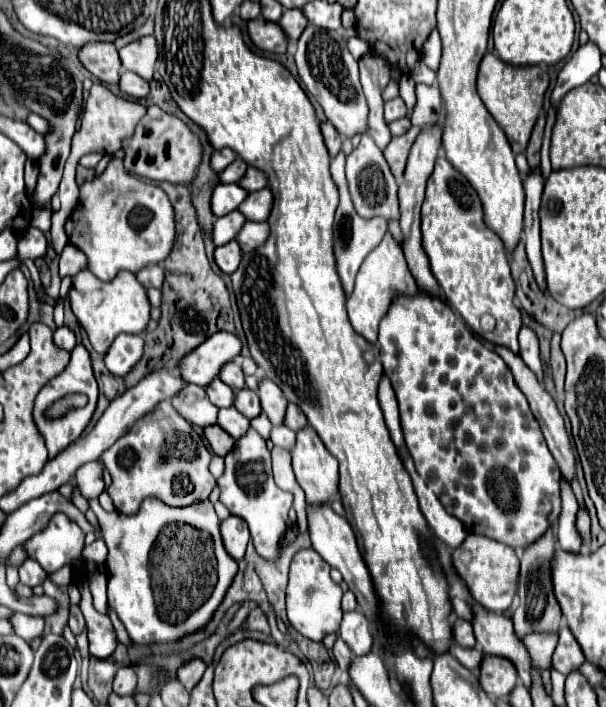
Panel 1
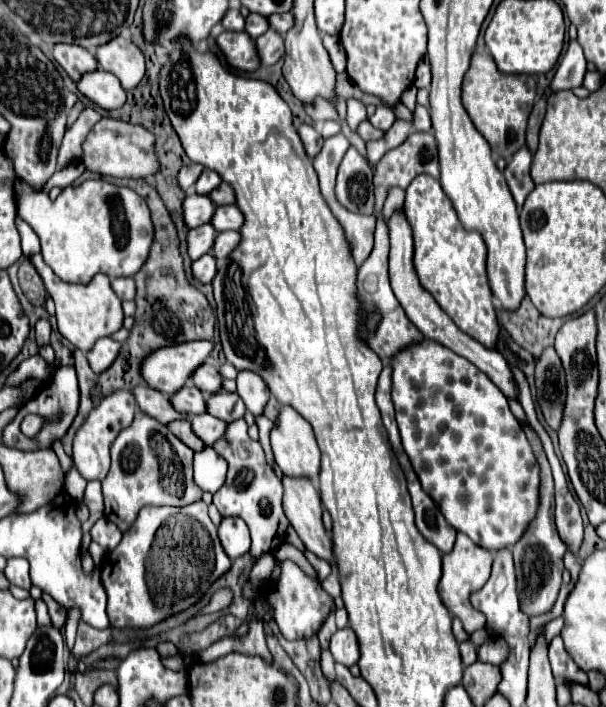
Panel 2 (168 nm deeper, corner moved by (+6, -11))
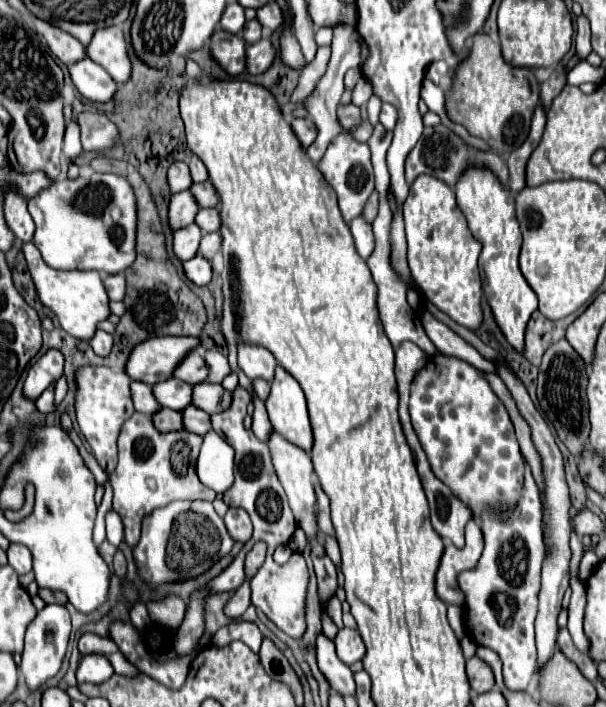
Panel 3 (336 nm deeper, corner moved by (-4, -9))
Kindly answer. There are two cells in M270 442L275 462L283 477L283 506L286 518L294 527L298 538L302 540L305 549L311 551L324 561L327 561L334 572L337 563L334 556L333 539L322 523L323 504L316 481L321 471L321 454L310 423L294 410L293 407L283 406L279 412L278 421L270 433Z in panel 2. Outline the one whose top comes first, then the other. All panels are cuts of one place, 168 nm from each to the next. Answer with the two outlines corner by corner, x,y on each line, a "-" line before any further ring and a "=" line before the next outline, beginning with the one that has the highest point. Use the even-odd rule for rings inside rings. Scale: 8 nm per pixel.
283,406
279,412
278,421
270,433
270,442
275,462
284,476
295,479
309,478
318,481
321,471
321,454
310,423
294,410
293,407
=
291,476
283,477
283,506
286,512
286,518
294,527
298,538
302,540
305,549
311,551
324,561
327,561
334,572
337,572
337,563
334,556
333,539
331,533
328,533
324,523
322,523
323,504
316,481
309,478
295,479

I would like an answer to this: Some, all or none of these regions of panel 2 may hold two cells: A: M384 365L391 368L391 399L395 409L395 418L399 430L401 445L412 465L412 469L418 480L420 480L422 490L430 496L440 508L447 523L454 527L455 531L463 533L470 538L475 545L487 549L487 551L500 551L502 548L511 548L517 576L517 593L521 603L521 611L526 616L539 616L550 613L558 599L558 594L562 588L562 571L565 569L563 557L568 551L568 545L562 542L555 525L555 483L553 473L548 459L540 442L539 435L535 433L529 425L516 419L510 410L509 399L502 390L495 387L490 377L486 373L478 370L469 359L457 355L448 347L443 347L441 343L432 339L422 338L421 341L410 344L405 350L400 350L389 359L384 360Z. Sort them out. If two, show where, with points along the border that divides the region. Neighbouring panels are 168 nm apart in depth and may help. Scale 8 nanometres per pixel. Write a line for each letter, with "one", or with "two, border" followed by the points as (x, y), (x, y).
A: two, border (522, 422), (521, 429), (529, 440), (540, 471), (539, 502), (533, 521), (512, 548)

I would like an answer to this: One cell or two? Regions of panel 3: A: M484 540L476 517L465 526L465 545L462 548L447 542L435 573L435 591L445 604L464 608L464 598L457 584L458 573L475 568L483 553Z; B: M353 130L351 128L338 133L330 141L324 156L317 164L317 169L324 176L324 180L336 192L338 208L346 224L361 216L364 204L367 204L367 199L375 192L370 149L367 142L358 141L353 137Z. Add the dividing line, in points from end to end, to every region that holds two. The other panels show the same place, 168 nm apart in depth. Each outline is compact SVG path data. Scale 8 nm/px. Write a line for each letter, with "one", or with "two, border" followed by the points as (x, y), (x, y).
A: one
B: one

